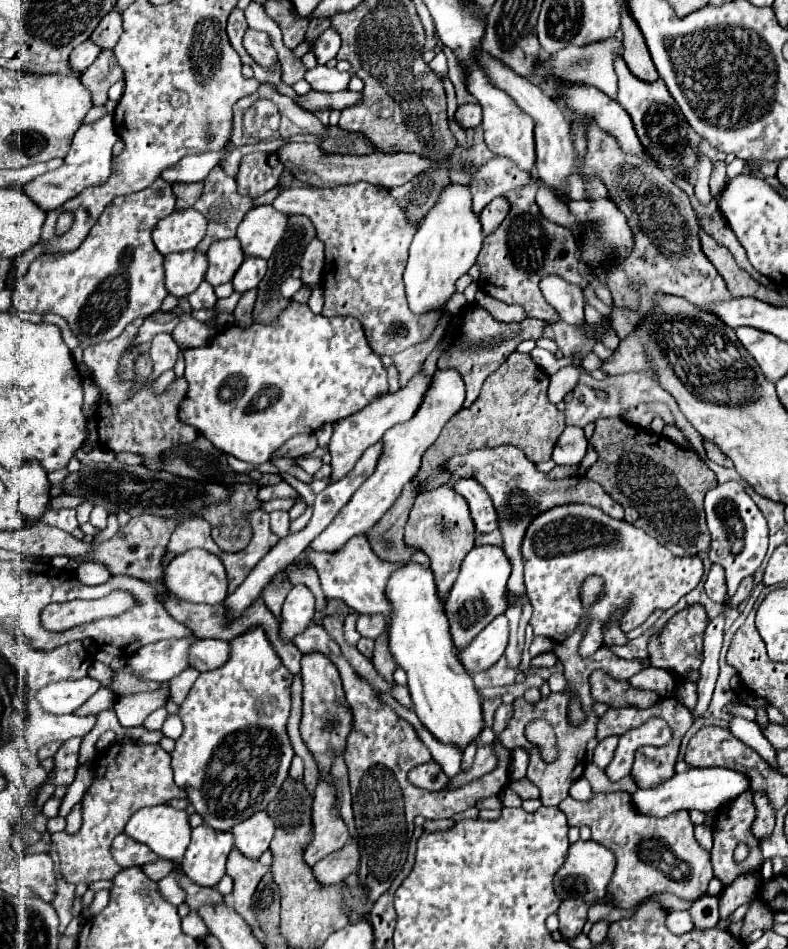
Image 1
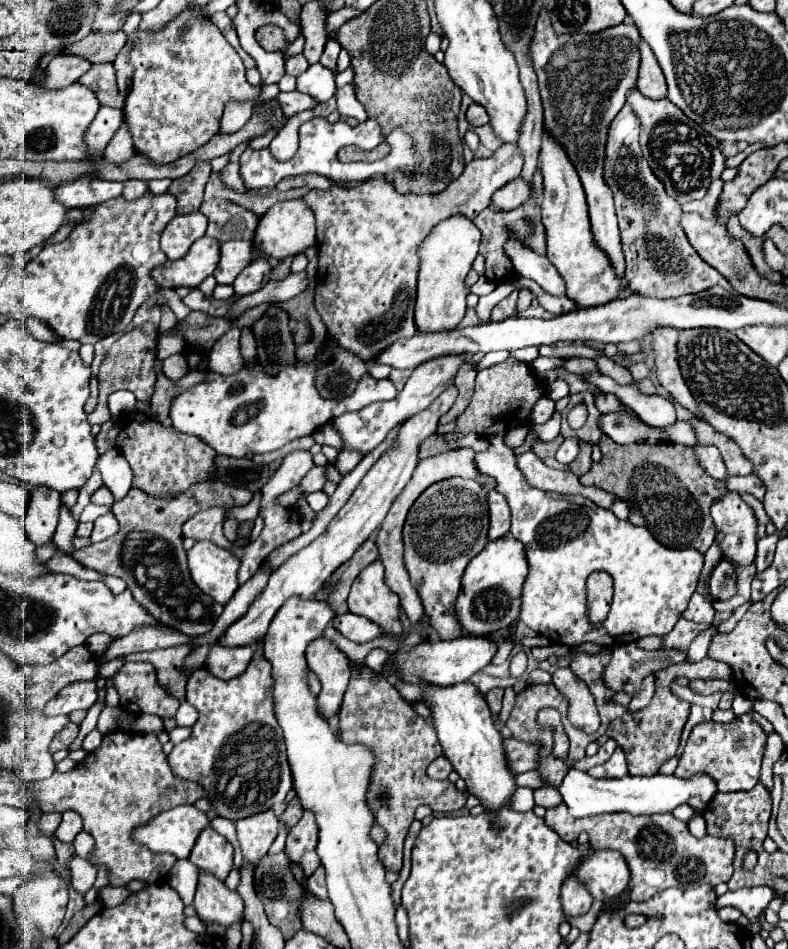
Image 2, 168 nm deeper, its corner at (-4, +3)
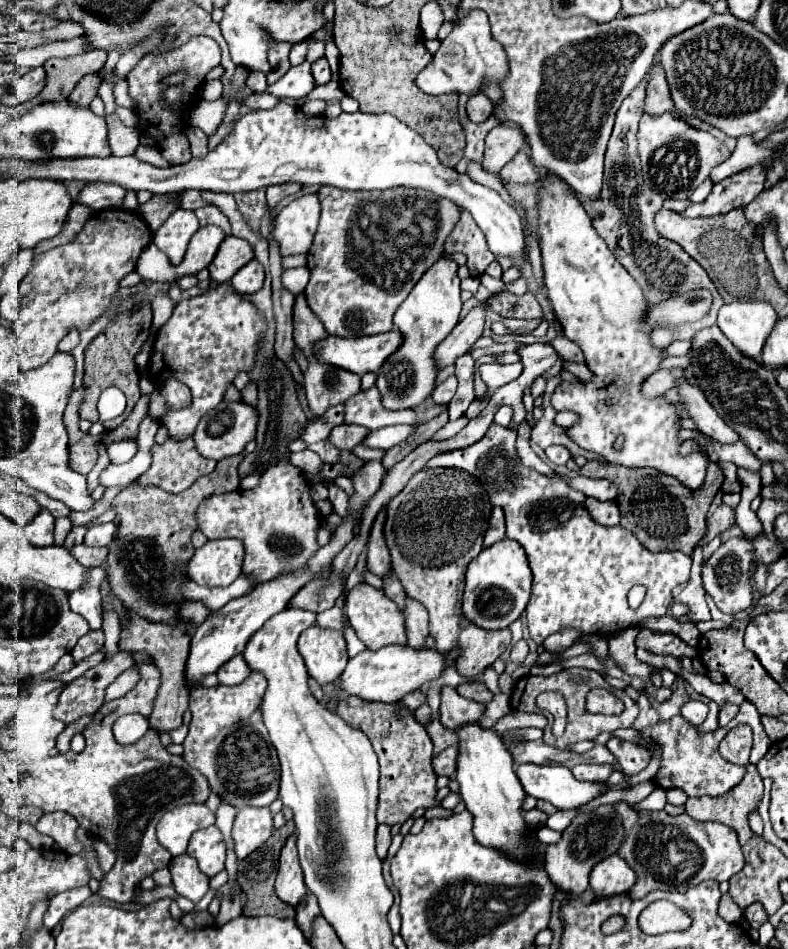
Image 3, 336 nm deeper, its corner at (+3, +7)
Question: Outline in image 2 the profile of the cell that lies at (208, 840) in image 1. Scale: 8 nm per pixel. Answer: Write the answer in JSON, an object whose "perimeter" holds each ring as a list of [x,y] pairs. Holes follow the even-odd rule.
{"perimeter":[[[206,827],[200,833],[188,859],[198,869],[206,869],[224,881],[228,877],[228,873],[232,871],[232,853],[234,853],[234,849],[228,843],[228,839],[222,837],[220,833],[216,833],[212,827]]]}

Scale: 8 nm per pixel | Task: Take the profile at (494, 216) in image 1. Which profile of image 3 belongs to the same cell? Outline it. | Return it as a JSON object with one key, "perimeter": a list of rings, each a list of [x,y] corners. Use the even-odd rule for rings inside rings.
{"perimeter":[[[519,151],[515,155],[515,159],[509,161],[501,169],[499,177],[503,177],[503,181],[507,181],[507,185],[531,185],[531,183],[539,181],[539,175],[535,173],[529,155],[523,151]]]}

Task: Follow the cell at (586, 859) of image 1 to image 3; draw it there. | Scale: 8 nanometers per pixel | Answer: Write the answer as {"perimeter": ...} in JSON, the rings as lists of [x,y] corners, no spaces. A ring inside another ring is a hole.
{"perimeter":[[[609,855],[607,859],[599,861],[589,873],[589,887],[597,897],[627,893],[633,883],[635,873],[619,855]]]}

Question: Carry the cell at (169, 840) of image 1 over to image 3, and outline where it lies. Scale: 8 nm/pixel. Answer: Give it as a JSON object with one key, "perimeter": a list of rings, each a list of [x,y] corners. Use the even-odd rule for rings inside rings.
{"perimeter":[[[189,803],[167,811],[157,823],[159,843],[173,855],[179,857],[185,853],[189,837],[203,827],[215,823],[215,815],[201,803]]]}

